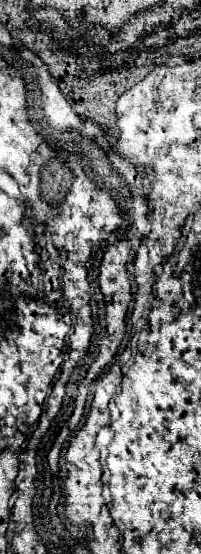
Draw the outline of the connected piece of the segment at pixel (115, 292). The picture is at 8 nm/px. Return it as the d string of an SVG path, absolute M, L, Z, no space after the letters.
M126 240L124 242L118 242L114 244L102 258L100 262L100 276L98 276L98 284L100 284L100 290L104 294L104 300L106 300L106 334L104 338L100 340L100 354L98 358L90 365L90 374L86 378L86 382L90 382L90 376L98 378L104 369L104 366L108 366L122 342L122 336L124 336L124 316L126 316L126 310L128 310L128 302L132 300L132 292L130 292L130 278L128 278L128 272L126 272L126 262L130 260L130 250L126 248Z

